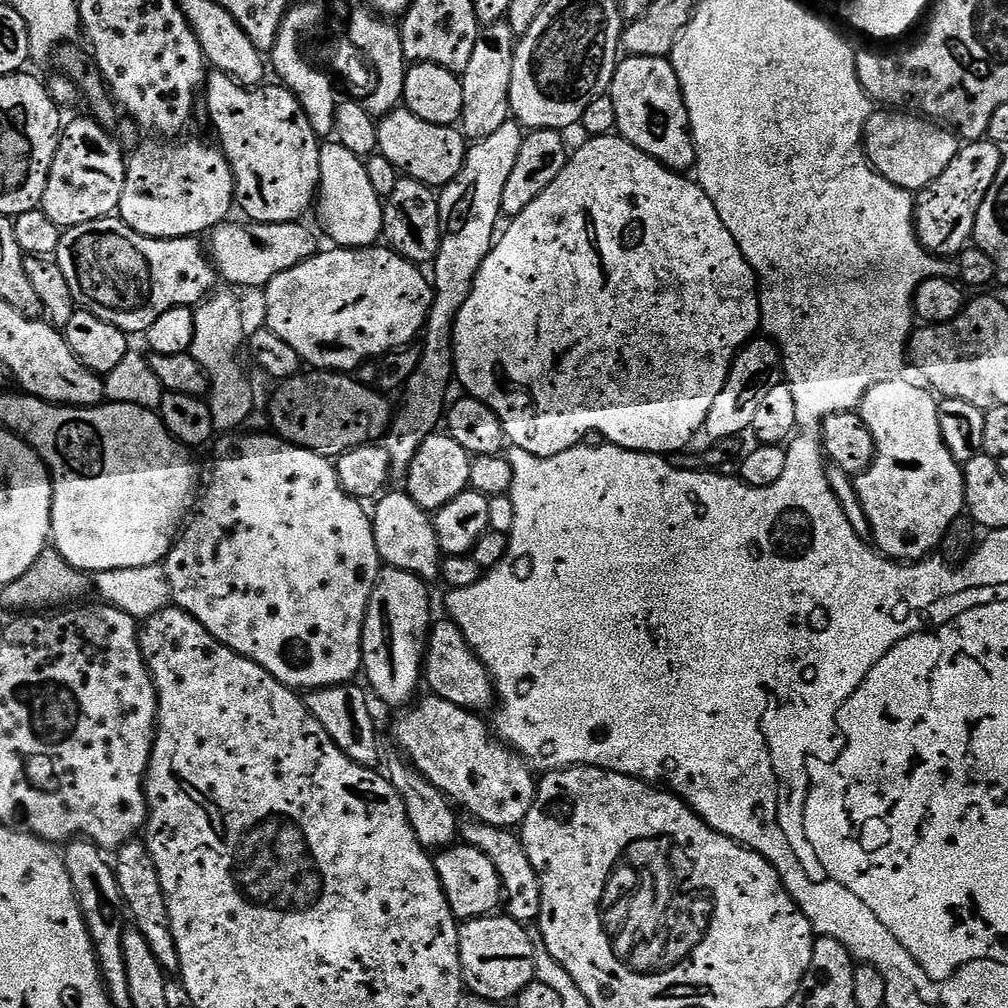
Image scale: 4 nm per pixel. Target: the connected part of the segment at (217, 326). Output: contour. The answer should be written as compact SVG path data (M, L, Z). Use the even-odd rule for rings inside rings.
M231 292L213 293L195 310L194 342L190 354L208 376L211 418L216 432L228 432L240 427L254 408L254 394L239 362L238 348L246 337L242 332L241 315L237 297Z

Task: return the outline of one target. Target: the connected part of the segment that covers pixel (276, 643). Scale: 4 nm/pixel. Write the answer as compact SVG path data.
M275 434L240 436L217 458L216 465L212 468L212 481L208 484L208 493L205 494L204 501L202 500L203 496L194 515L187 521L182 535L168 551L168 559L162 564L172 587L175 607L183 612L189 612L219 644L225 644L239 656L258 662L258 666L266 669L275 680L282 682L287 688L315 690L333 688L339 684L355 681L356 672L358 676L362 668L360 643L364 629L364 615L372 592L376 589L376 581L382 575L382 561L378 554L378 546L374 542L369 509L364 509L367 507L342 486L336 473L335 463L329 457L320 456L309 448L300 448L296 444L281 440Z

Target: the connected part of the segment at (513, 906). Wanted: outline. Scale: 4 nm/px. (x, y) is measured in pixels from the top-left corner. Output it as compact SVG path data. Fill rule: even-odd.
M479 822L468 823L472 824L465 823L462 828L463 843L482 850L482 854L486 854L486 858L490 858L490 862L494 862L500 875L507 915L525 926L531 925L531 920L532 923L539 921L542 910L542 890L538 882L538 874L534 874L534 866L530 866L530 858L526 858L523 840L515 831L506 828L495 828Z

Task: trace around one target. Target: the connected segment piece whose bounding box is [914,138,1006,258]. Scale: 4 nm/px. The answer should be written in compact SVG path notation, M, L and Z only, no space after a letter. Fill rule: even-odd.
M986 138L965 143L954 162L915 197L916 237L931 256L956 258L969 247L976 215L1005 157L1001 148Z

